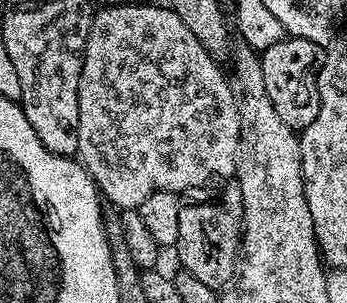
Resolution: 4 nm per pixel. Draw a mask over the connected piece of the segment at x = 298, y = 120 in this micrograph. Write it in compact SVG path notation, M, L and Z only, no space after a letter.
M284 36L273 48L262 51L259 63L265 76L265 92L277 108L277 116L285 120L292 130L302 132L317 120L319 111L319 73L323 67L324 47L313 44L313 40Z

